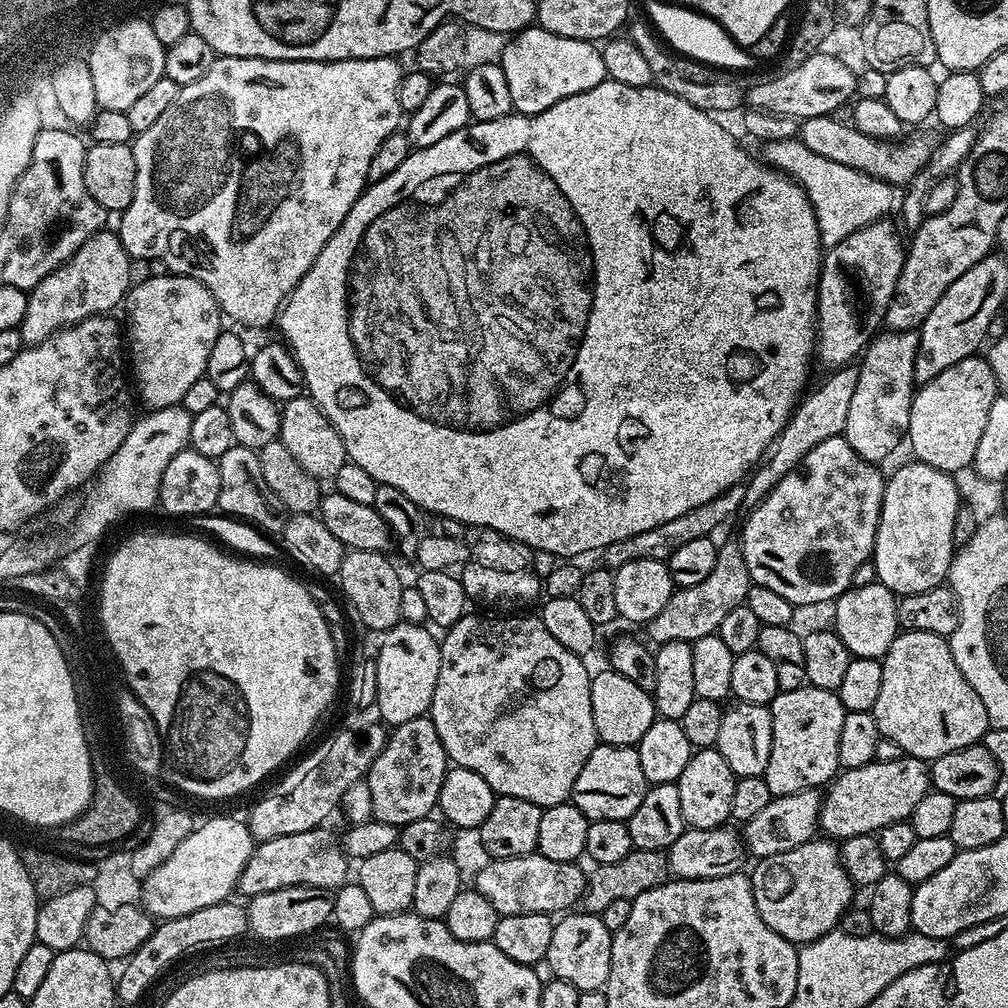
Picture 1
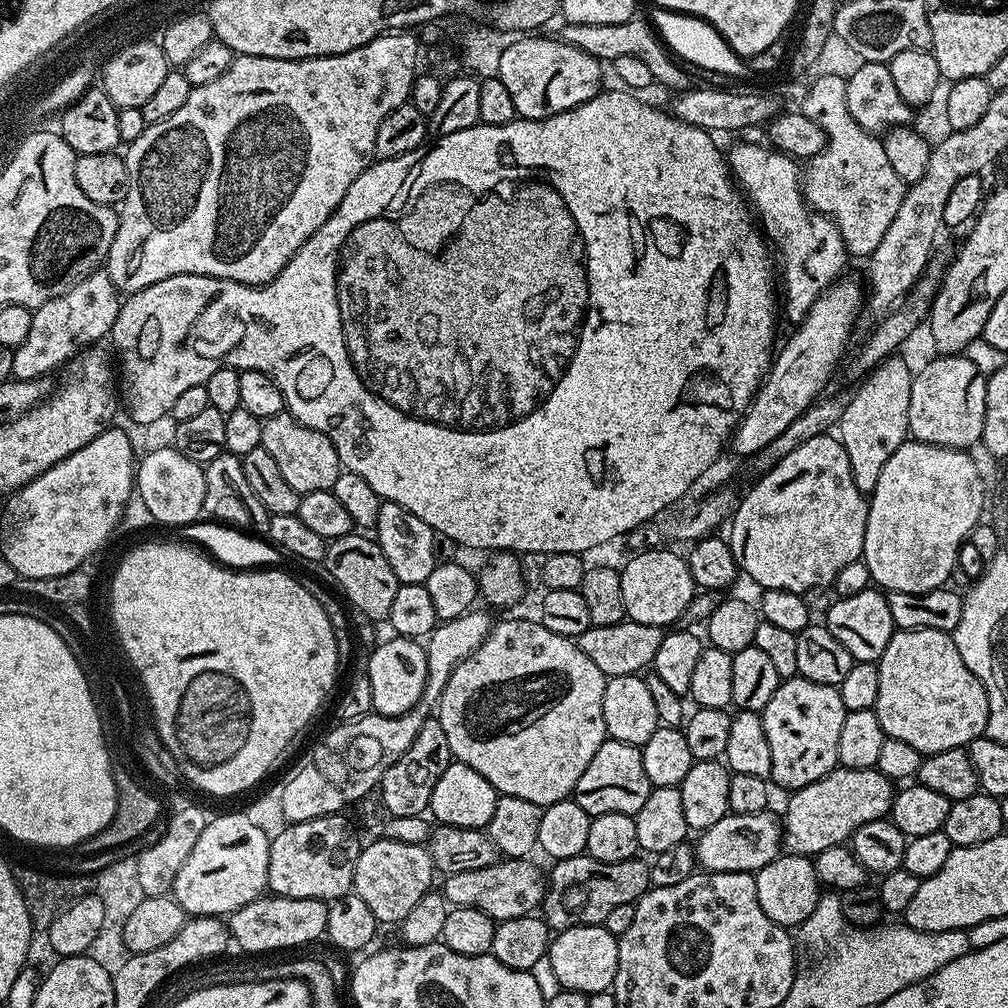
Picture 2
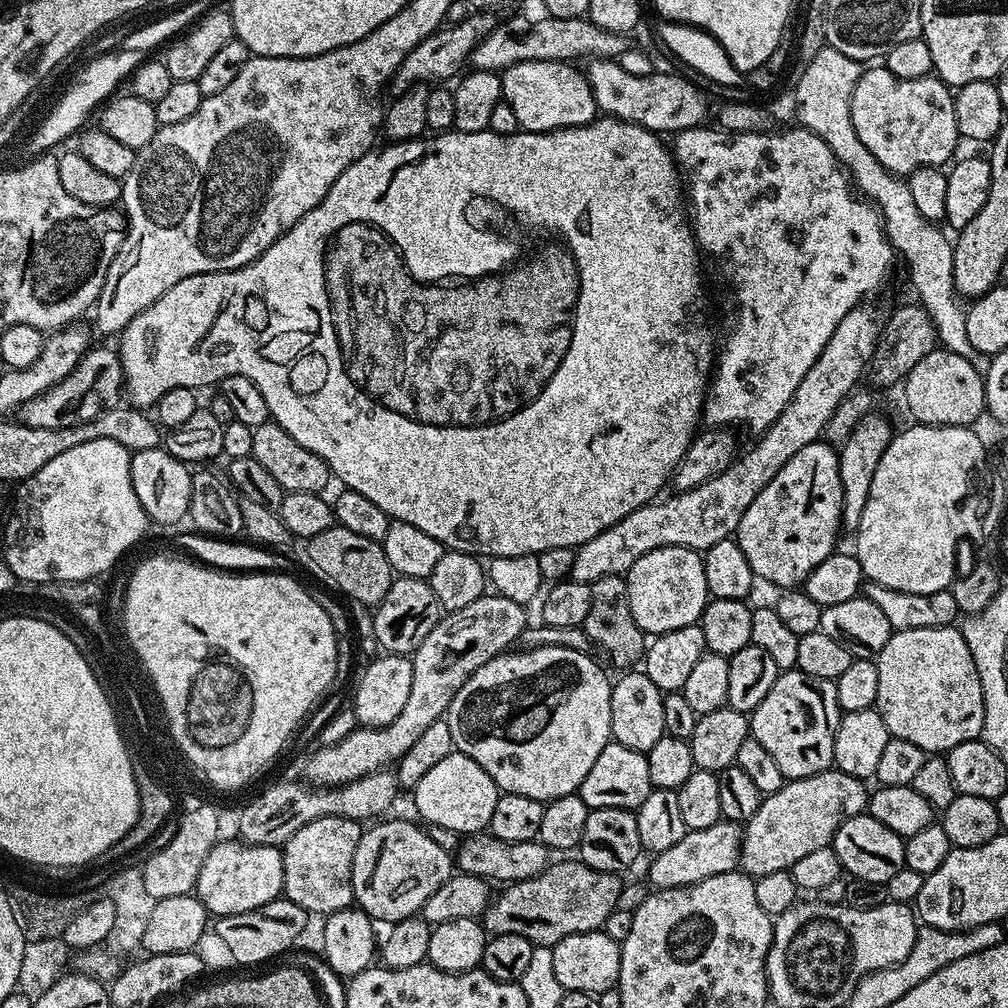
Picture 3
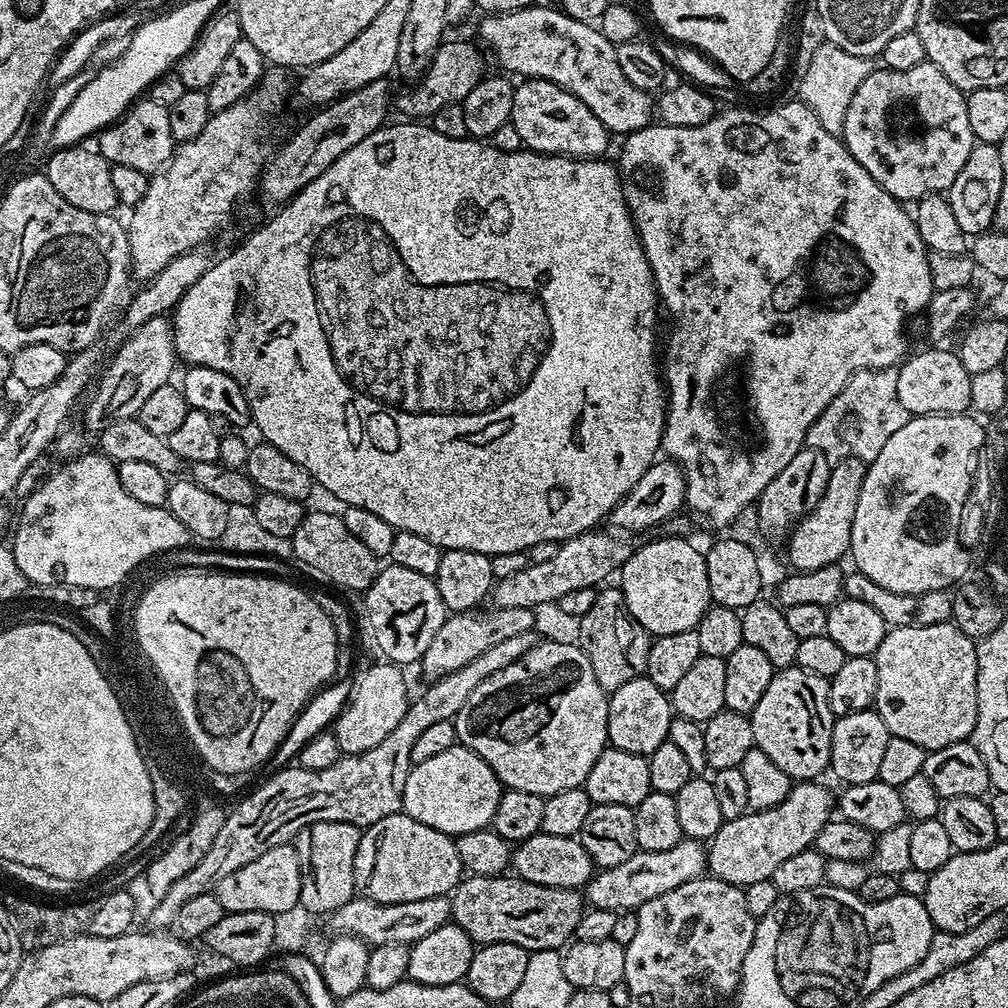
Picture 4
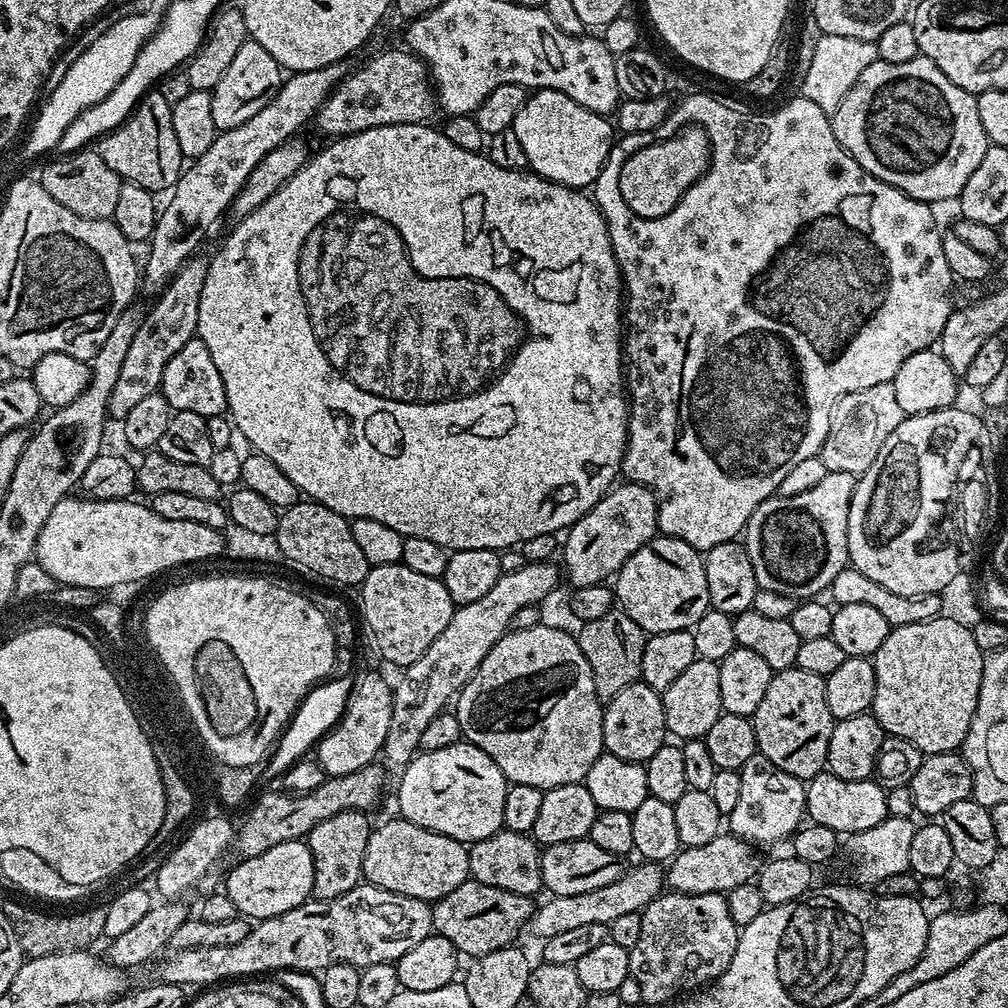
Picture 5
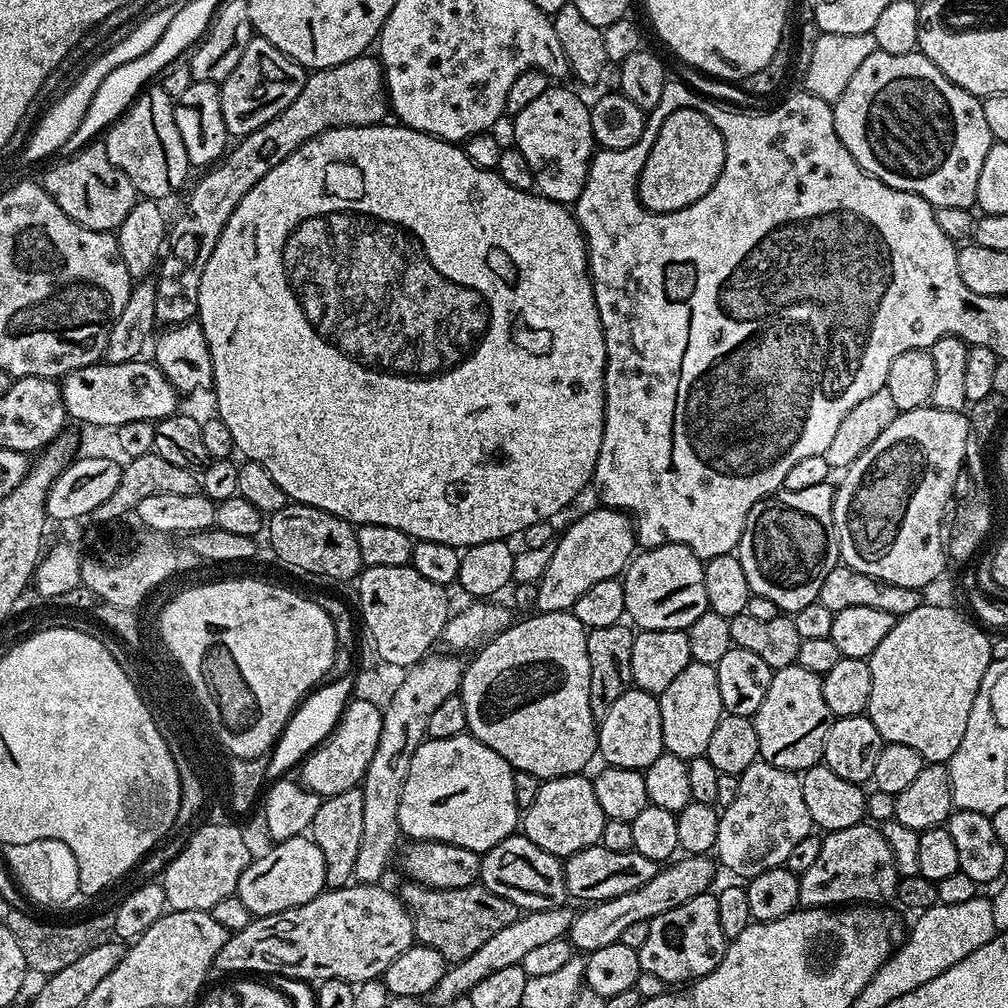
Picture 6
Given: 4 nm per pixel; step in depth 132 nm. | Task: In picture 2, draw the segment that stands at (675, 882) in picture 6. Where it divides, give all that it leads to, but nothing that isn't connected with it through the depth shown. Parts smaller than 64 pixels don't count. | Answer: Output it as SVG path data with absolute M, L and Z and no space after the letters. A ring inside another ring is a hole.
M835 767L831 772L827 772L819 782L810 782L810 786L805 788L797 788L791 793L792 796L788 800L788 809L785 810L784 816L782 815L782 844L785 849L791 855L794 856L807 856L809 858L815 858L815 856L822 850L826 850L830 846L835 844L844 844L845 842L851 841L852 836L855 834L860 827L867 823L874 822L875 820L885 819L892 811L892 797L894 795L894 784L893 781L887 780L882 773L877 772L875 768L863 768L862 770L854 770L853 768L842 768Z

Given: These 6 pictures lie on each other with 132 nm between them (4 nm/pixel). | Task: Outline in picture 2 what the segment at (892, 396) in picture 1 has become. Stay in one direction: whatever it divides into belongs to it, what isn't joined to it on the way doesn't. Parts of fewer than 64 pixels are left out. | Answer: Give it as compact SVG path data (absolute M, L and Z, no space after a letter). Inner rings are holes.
M893 354L863 381L860 390L851 395L838 425L838 439L850 458L850 470L858 490L870 494L878 486L882 466L890 462L890 454L909 439L908 415L913 369L908 369L900 354Z

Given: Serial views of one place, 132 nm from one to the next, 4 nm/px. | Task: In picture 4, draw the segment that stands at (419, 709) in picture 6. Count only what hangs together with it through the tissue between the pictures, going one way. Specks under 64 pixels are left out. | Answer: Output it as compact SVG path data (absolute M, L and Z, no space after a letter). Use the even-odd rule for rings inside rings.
M593 530L583 532L559 545L558 554L547 562L529 563L526 570L518 570L510 578L496 580L490 600L497 608L542 608L544 603L559 602L570 590L586 590L603 585L608 575L619 573L632 556L633 545L619 540L611 531Z

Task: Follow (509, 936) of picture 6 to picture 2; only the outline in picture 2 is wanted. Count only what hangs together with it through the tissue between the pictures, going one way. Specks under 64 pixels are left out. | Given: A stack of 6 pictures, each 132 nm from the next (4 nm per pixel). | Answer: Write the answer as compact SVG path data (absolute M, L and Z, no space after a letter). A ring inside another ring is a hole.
M767 811L718 818L714 826L699 833L700 841L694 844L695 863L705 872L759 872L762 866L782 852L782 824L772 815L771 811Z

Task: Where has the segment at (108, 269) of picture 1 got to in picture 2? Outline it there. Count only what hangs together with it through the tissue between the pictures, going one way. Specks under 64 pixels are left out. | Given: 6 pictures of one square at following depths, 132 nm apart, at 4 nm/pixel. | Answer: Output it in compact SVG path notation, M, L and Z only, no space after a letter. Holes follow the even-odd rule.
M97 270L90 273L85 280L79 280L66 294L58 298L50 298L42 307L35 309L30 322L30 335L22 346L14 350L13 377L17 380L38 380L47 377L47 372L60 367L67 360L75 361L91 344L96 344L100 339L107 337L112 331L114 322L118 318L118 310L122 303L121 293L117 292L114 282L108 277L107 271Z

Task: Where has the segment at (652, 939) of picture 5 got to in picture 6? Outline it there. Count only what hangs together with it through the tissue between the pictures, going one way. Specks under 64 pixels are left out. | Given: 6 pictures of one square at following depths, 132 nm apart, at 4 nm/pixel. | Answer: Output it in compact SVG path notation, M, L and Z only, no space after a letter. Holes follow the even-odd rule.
M711 891L658 914L648 921L650 935L640 949L640 971L655 974L670 986L684 986L701 976L710 974L722 962L726 941L722 934L722 922L718 922L718 902Z

